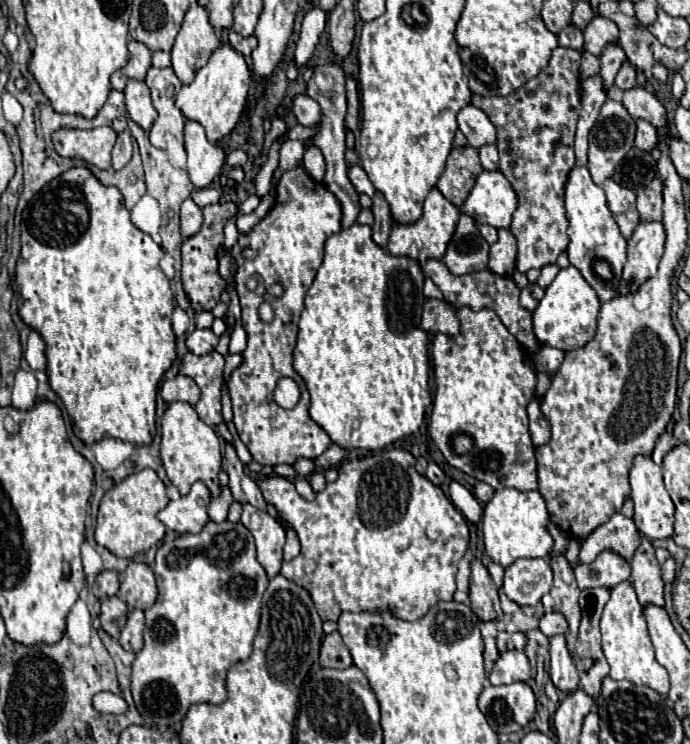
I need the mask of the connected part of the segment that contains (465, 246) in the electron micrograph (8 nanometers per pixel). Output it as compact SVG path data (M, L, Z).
M466 213L460 215L456 233L442 259L454 275L464 275L488 267L490 245L478 231L478 221Z

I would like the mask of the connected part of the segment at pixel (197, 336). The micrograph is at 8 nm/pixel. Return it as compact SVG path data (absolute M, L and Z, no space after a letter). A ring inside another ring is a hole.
M194 329L186 339L188 351L194 355L206 355L216 349L218 337L212 333L212 329Z

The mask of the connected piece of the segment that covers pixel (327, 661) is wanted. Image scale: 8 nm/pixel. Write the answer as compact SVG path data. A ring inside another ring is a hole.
M338 631L324 637L322 649L320 649L320 665L332 667L332 669L346 669L352 665L352 657L344 647Z

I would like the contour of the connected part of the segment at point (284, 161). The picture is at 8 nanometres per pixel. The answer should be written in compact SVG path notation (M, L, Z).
M286 141L280 149L280 165L278 169L274 171L274 179L272 179L272 185L276 185L278 177L288 169L288 167L294 167L300 159L302 159L302 153L304 153L304 143L302 141Z

